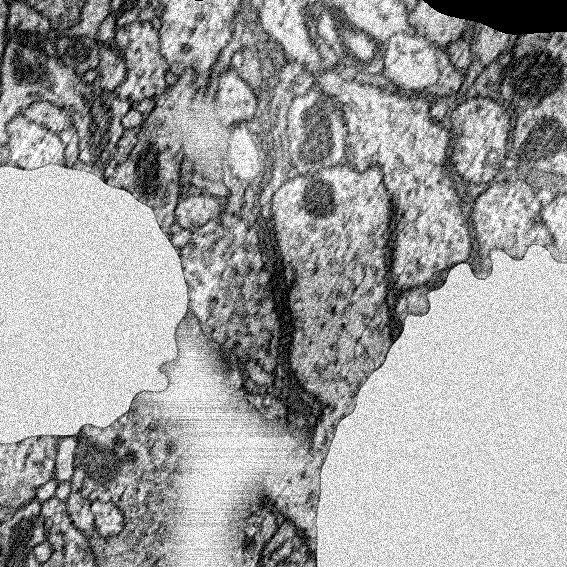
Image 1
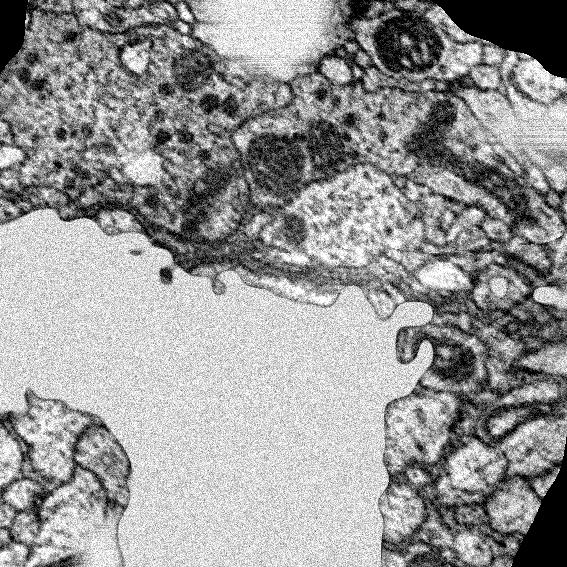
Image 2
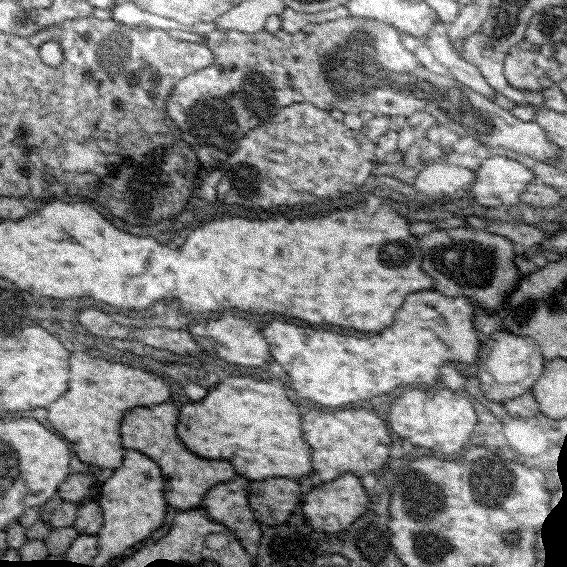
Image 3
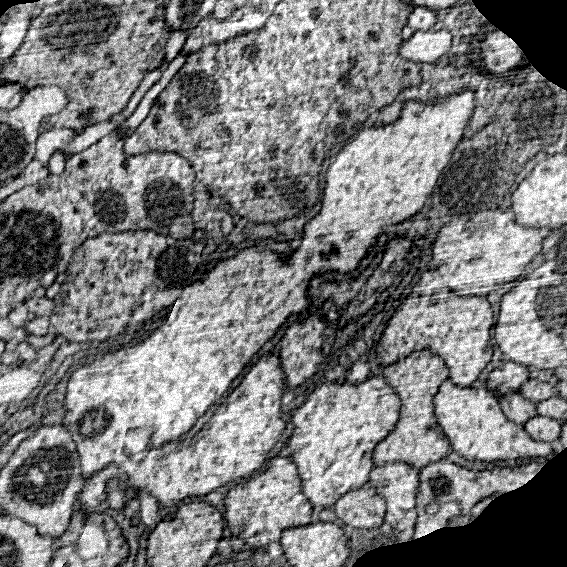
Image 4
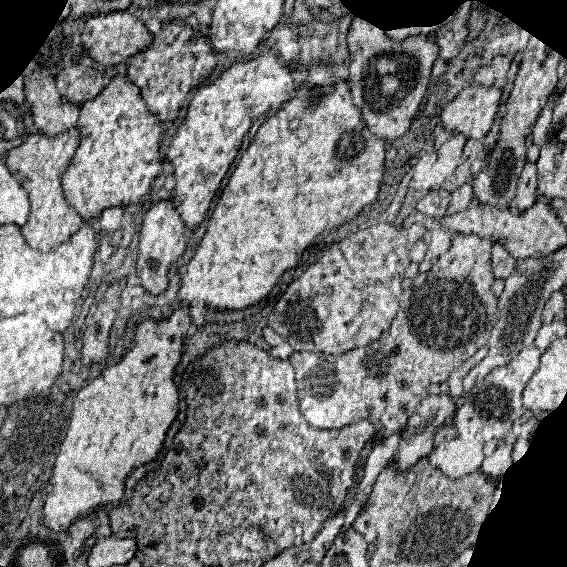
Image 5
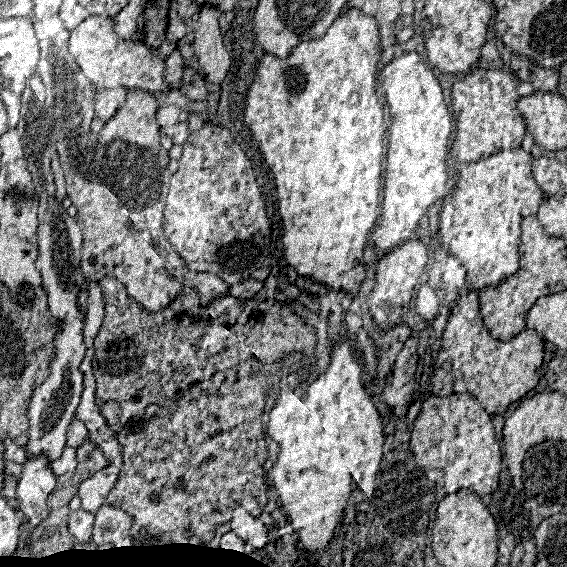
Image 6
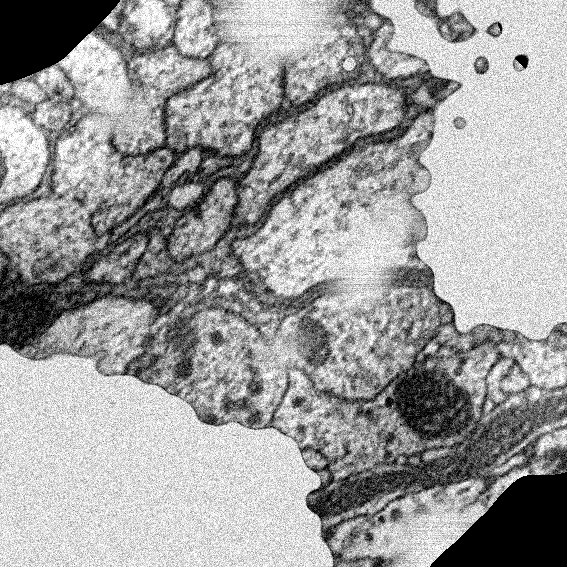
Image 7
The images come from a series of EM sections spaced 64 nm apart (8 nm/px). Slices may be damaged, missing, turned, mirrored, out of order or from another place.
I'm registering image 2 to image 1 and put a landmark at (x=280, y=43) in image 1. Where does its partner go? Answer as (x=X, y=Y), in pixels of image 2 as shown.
(x=530, y=347)

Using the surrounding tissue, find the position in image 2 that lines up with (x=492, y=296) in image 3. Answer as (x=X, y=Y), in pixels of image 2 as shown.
(x=472, y=400)

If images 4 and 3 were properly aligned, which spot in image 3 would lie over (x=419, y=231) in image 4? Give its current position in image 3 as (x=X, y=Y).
(x=63, y=315)

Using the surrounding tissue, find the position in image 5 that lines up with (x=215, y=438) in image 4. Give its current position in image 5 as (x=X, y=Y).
(x=234, y=123)

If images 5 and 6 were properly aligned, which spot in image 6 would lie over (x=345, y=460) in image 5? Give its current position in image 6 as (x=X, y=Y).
(x=108, y=322)

